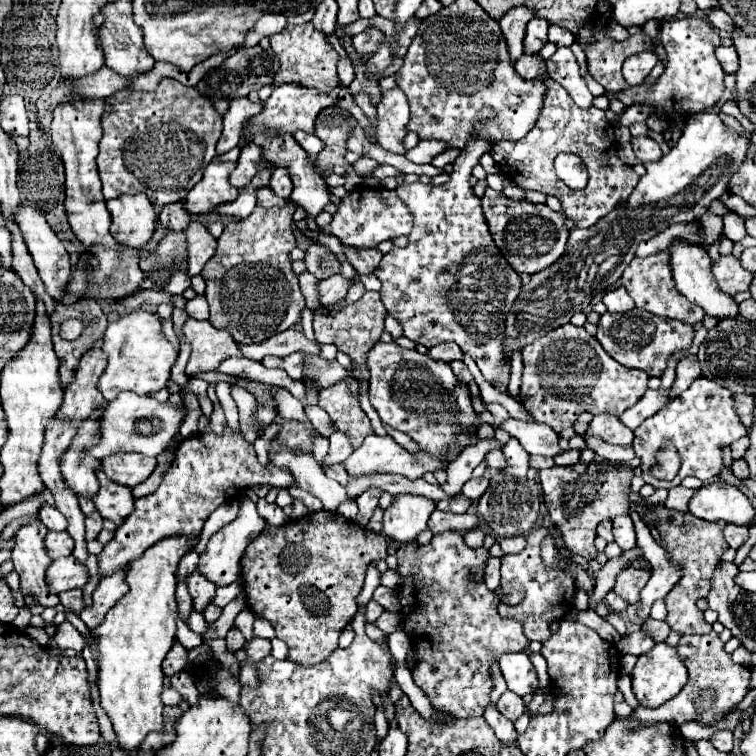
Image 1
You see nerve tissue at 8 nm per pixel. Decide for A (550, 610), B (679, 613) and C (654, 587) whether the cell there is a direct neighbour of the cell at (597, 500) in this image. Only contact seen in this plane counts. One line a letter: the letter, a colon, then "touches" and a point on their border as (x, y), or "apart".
A: touches (554, 528)
B: touches (630, 482)
C: touches (629, 501)

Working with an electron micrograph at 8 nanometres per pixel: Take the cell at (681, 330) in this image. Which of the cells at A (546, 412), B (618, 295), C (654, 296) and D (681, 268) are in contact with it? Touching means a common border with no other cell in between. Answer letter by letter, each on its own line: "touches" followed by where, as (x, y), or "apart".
A: touches (619, 361)
B: touches (620, 312)
C: touches (662, 316)
D: apart

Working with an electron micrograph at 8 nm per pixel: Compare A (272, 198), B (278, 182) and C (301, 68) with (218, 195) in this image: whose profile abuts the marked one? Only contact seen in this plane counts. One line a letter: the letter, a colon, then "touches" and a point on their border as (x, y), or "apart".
A: apart
B: apart
C: apart

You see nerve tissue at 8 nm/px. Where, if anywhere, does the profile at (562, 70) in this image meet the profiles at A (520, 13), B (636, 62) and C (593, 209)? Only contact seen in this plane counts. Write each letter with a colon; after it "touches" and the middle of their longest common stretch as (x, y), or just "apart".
A: apart
B: apart
C: touches (569, 94)

